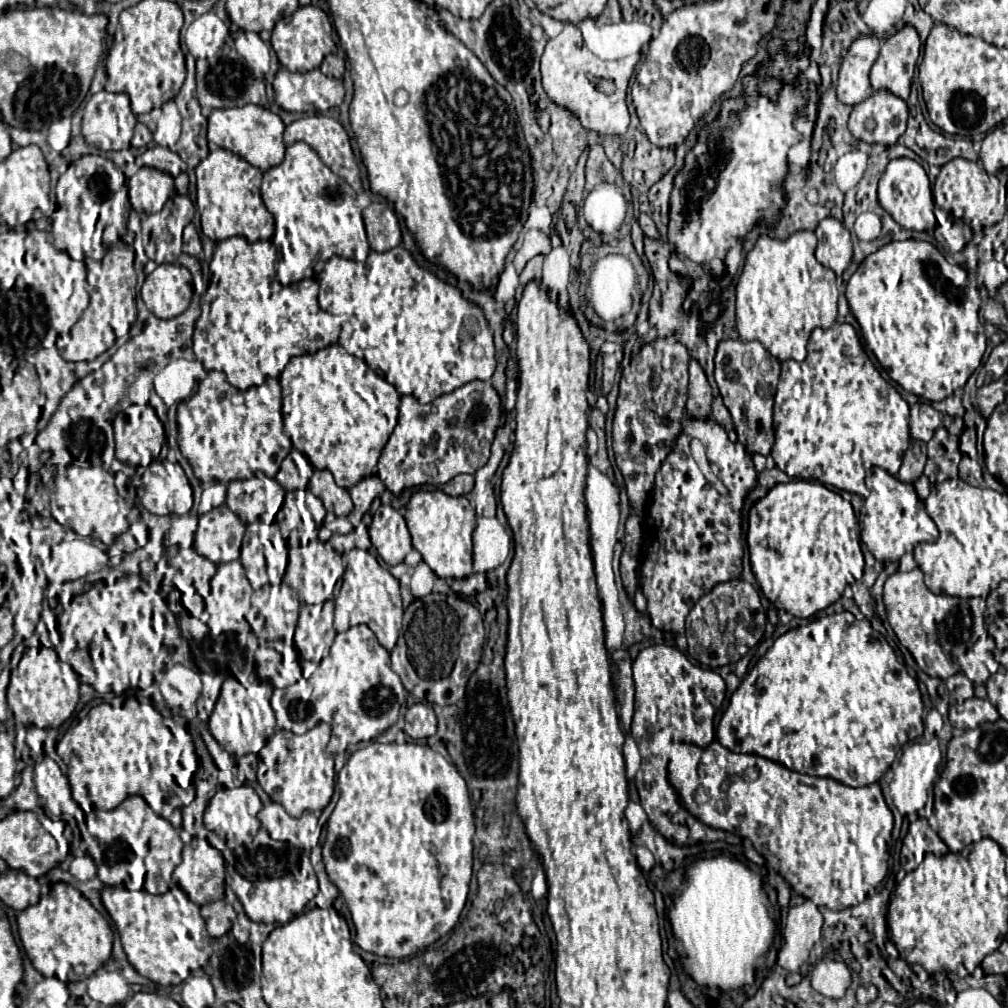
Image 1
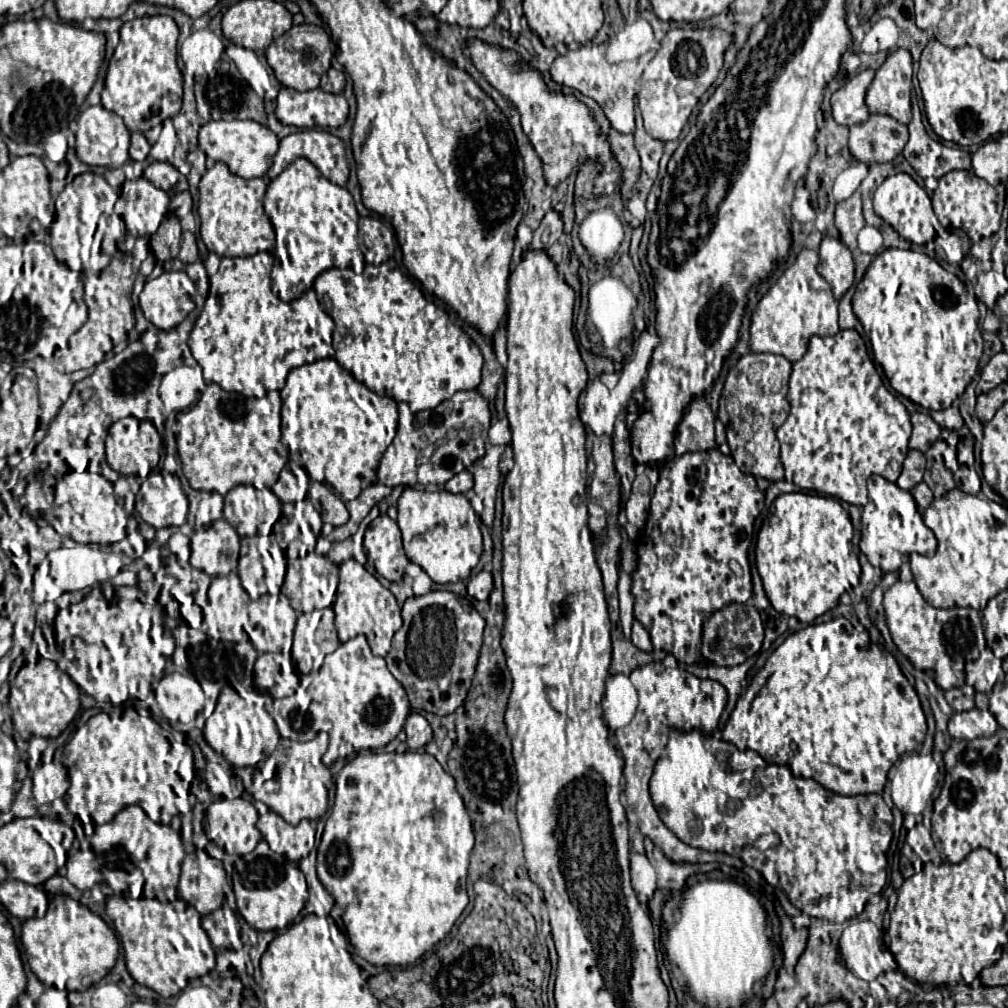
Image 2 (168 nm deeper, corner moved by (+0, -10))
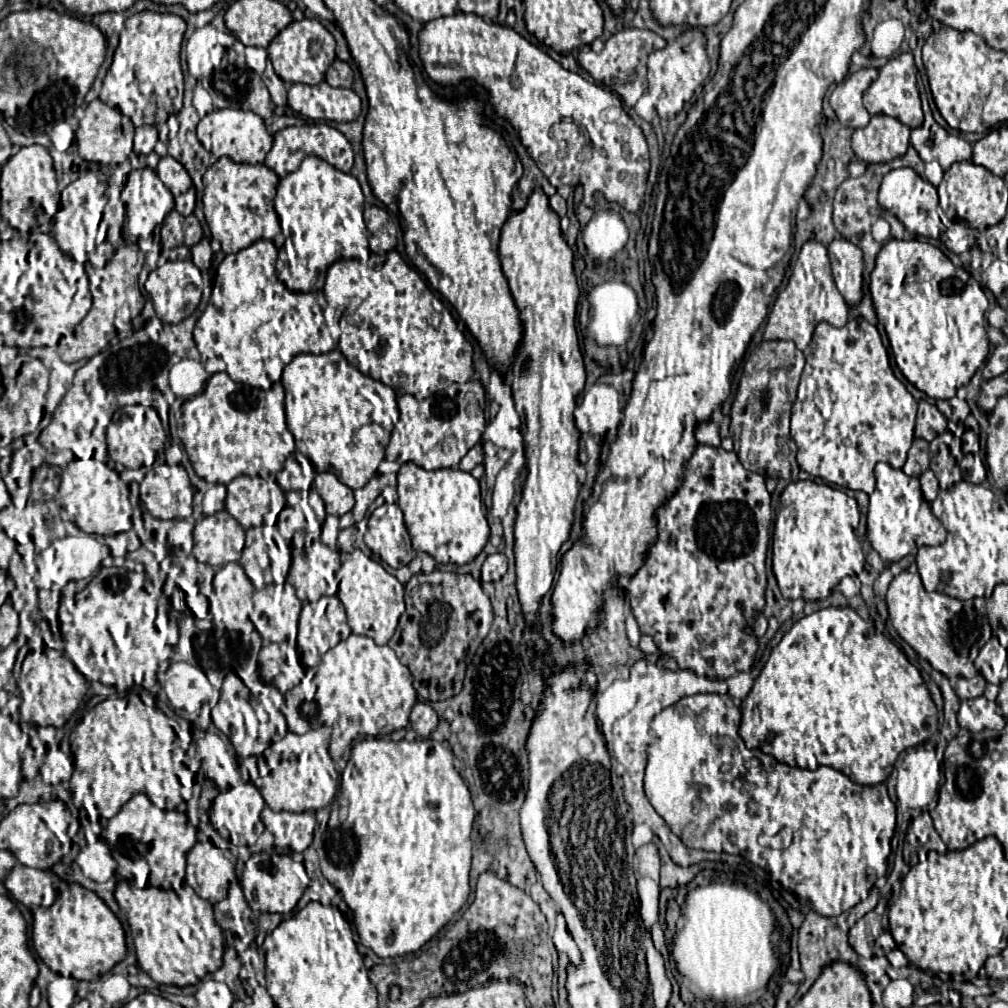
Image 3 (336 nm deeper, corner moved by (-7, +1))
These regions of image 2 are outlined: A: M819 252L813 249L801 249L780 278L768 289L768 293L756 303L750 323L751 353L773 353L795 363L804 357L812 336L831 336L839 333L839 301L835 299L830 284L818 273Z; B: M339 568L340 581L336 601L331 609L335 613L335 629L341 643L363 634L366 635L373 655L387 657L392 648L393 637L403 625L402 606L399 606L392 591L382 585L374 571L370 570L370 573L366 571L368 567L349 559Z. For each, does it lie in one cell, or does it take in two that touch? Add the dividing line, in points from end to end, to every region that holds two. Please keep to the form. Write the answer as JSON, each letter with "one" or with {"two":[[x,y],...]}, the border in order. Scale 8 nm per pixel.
{"A":"one","B":"one"}

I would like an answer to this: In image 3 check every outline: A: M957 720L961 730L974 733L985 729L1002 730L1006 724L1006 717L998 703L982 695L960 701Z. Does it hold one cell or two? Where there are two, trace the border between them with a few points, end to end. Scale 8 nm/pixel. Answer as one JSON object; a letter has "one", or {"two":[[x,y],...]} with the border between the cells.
{"A":"one"}

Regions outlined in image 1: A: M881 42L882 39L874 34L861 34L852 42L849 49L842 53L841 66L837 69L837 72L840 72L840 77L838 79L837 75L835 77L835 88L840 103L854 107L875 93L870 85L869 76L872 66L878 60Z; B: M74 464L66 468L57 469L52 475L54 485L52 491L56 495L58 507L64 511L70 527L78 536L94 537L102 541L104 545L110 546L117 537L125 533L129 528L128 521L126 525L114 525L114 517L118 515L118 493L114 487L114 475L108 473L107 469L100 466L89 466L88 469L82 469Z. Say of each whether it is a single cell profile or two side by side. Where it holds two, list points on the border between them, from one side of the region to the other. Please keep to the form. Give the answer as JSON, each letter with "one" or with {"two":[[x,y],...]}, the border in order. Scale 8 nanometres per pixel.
{"A":"one","B":"one"}

